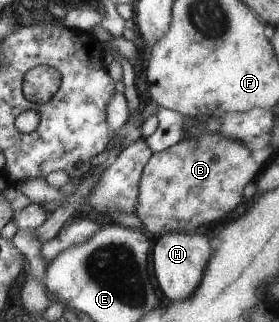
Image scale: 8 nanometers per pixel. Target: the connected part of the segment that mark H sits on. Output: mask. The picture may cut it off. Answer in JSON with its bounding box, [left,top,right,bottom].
[151,232,212,302]

